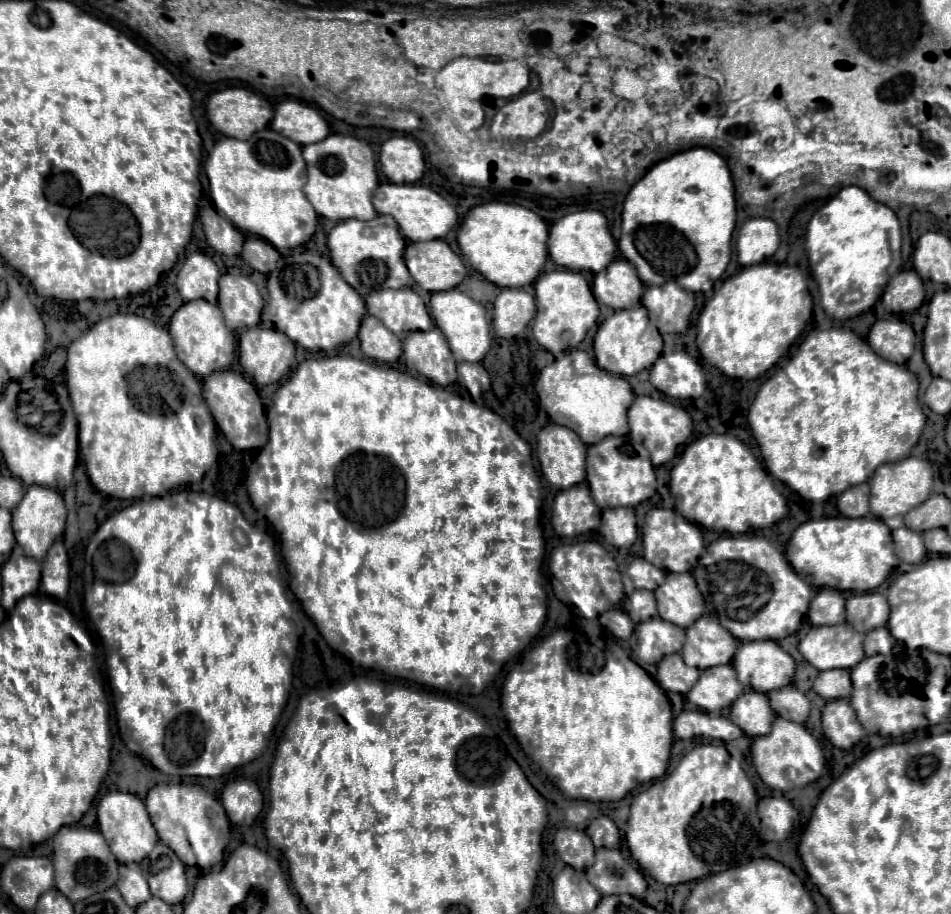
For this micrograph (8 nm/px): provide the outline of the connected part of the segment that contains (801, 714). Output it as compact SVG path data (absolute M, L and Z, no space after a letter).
M792 685L782 687L778 691L770 691L768 699L770 699L770 705L776 715L780 715L784 719L792 719L794 723L804 723L810 715L808 697Z

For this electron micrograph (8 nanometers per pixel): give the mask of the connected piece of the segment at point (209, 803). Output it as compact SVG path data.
M189 782L175 785L158 784L149 790L144 803L160 841L166 843L172 851L176 851L178 859L184 865L212 869L222 861L224 849L230 841L230 821L222 803L216 797L212 797L206 789Z

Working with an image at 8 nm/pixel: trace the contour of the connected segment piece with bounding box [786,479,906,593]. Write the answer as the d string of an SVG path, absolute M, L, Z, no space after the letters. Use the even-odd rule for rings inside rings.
M870 479L868 483L868 515L866 517L828 517L802 523L788 541L786 559L794 571L814 587L830 587L840 591L872 591L893 573L902 559L892 551L892 531L906 527L904 515L880 519L870 513Z

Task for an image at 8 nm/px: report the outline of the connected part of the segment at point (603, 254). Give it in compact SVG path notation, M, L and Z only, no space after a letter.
M578 211L562 217L556 221L550 229L550 239L548 239L548 253L552 261L560 267L572 269L572 271L592 271L600 273L612 259L616 259L616 241L612 239L606 217L598 211Z

